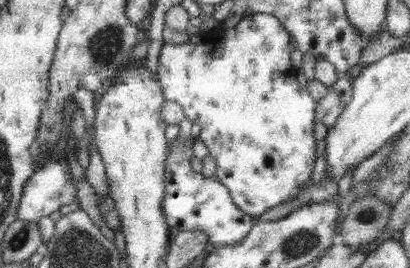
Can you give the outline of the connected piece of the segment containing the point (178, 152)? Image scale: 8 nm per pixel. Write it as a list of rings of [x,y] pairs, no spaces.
[[[175,137],[169,144],[167,163],[167,195],[163,209],[167,223],[174,230],[200,230],[208,235],[213,245],[233,245],[242,243],[250,234],[256,220],[235,203],[231,192],[222,182],[207,177],[192,168],[192,140]]]

